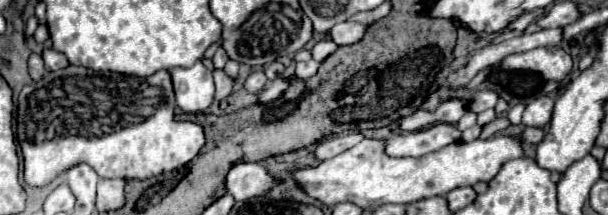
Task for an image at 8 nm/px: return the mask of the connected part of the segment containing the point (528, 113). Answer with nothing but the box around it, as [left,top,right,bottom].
[521,96,553,128]

